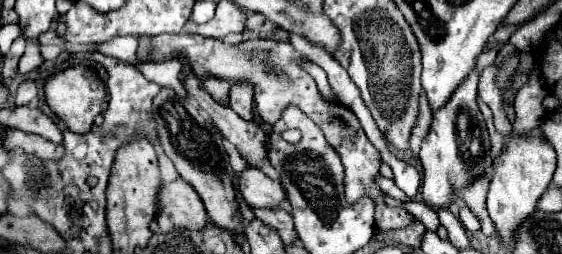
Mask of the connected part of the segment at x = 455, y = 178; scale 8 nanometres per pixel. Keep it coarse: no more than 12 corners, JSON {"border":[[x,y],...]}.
{"border":[[496,48],[432,114],[420,146],[422,198],[448,206],[492,164],[476,104]]}

